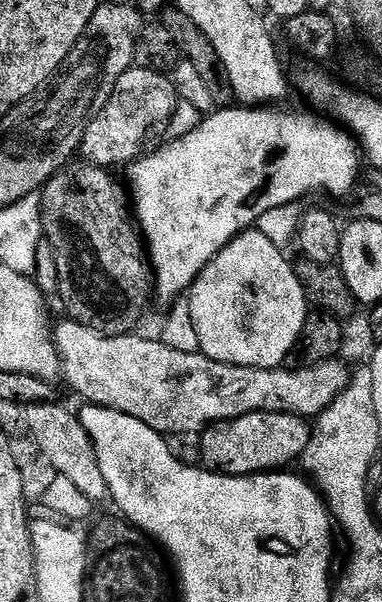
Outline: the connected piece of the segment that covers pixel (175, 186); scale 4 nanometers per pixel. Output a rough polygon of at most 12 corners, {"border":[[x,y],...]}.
{"border":[[221,107],[128,166],[156,300],[267,211],[357,185],[316,112]]}

